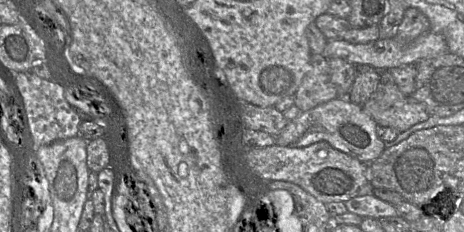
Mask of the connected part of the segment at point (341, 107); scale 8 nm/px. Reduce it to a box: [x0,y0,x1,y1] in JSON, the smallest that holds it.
[276,97,386,164]

